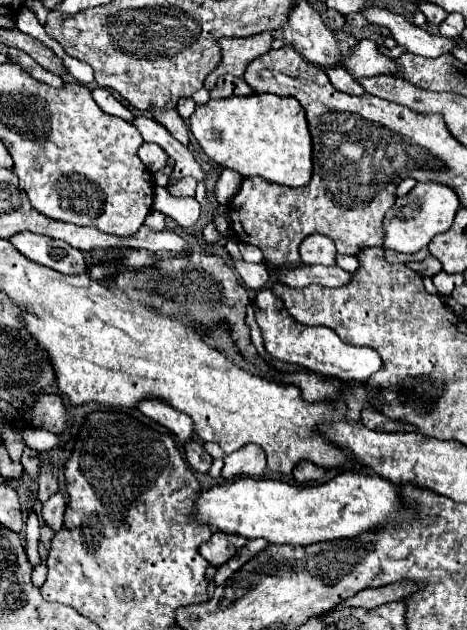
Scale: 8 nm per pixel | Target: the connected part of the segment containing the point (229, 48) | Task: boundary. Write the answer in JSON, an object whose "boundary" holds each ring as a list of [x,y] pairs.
{"boundary":[[[261,33],[255,37],[247,37],[247,39],[223,39],[223,41],[219,41],[219,45],[223,49],[223,59],[221,59],[219,67],[211,75],[207,75],[205,89],[213,89],[219,75],[223,75],[223,73],[233,73],[235,77],[243,77],[243,69],[253,59],[265,55],[271,49],[271,41],[273,41],[271,33]]]}

